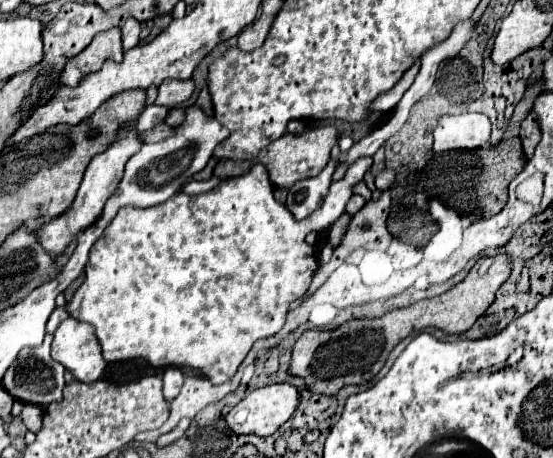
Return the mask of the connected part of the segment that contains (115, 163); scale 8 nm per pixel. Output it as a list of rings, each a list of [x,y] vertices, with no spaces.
[[[138,119],[136,121],[126,121],[122,123],[122,127],[118,129],[116,133],[116,141],[112,145],[108,145],[106,151],[98,153],[92,157],[88,169],[86,169],[86,175],[84,175],[84,181],[78,189],[78,195],[70,207],[68,213],[56,217],[52,223],[48,223],[46,227],[42,227],[42,231],[38,233],[38,239],[40,243],[46,247],[46,251],[50,251],[52,255],[62,255],[64,249],[68,247],[68,243],[72,241],[72,237],[80,231],[84,231],[86,227],[90,227],[102,213],[102,207],[106,203],[106,199],[116,191],[120,179],[122,179],[122,171],[126,167],[126,159],[130,159],[134,153],[138,153],[142,149],[144,141],[140,139],[140,129],[138,129]]]

